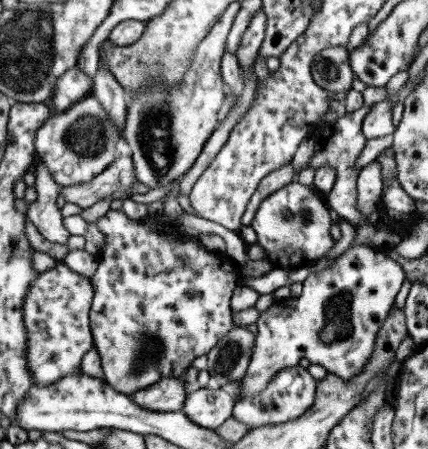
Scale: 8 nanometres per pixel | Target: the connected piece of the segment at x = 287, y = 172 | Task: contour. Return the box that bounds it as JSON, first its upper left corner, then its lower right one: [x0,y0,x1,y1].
[240,163,300,226]

